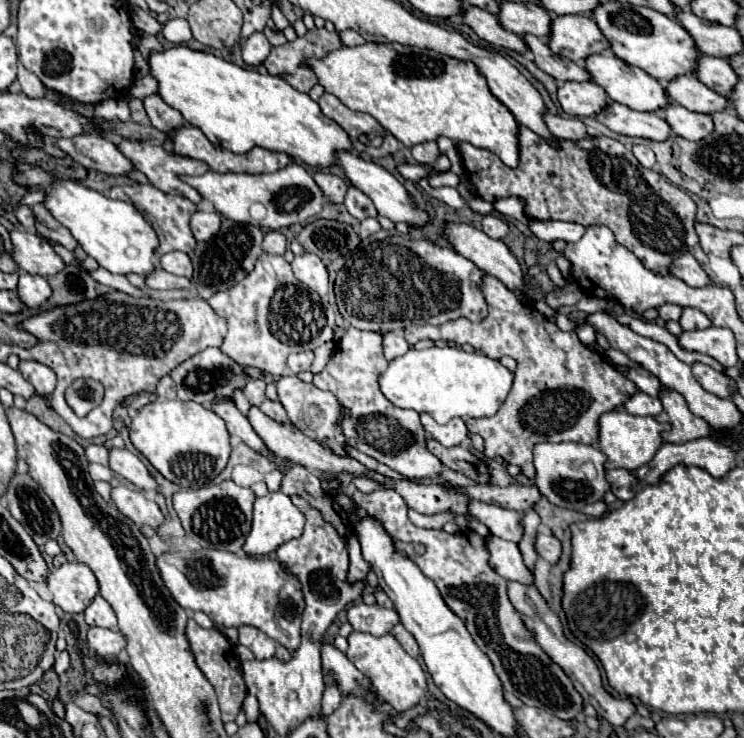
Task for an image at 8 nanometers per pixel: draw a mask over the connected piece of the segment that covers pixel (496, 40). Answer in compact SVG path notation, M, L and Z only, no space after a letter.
M465 6L463 16L467 24L473 28L473 32L493 46L501 46L515 52L525 52L529 48L521 36L505 30L503 24L497 20L497 16L491 12L485 12L477 6Z

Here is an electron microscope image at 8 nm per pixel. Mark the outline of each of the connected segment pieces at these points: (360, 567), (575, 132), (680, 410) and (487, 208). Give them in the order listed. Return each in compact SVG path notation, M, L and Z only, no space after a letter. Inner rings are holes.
M351 536L349 538L349 574L347 574L349 584L363 582L365 576L367 576L367 572L369 572L369 564L361 556L359 540L355 536Z
M545 114L545 122L549 126L549 130L563 140L583 140L589 138L591 134L587 132L587 126L577 120L577 118L561 118L561 116L553 116L553 114Z
M663 388L659 398L663 402L663 412L657 416L657 420L667 422L671 426L671 432L663 432L665 442L685 444L689 440L699 440L709 436L711 432L709 424L697 418L693 412L689 412L689 406L685 404L685 398L681 394Z
M474 198L468 202L470 208L479 212L480 214L486 215L494 211L493 203L485 201L481 198Z

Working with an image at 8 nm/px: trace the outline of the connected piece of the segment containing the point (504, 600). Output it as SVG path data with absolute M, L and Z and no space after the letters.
M355 490L353 500L361 504L367 514L377 516L395 540L425 544L425 554L415 558L417 566L437 584L447 606L465 622L473 640L489 656L495 672L503 682L505 692L515 694L527 706L541 708L563 720L573 720L581 714L581 694L573 688L563 668L555 664L533 640L529 628L521 620L521 614L509 602L507 580L497 576L497 572L493 572L493 568L489 566L489 550L483 536L477 536L473 530L449 534L445 530L427 530L413 526L407 518L407 504L395 490L377 490L371 494Z

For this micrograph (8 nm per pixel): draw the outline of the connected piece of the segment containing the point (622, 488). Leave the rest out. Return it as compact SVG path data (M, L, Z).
M625 468L607 470L607 478L611 482L611 492L619 500L631 500L639 490L639 484L633 484L633 472L631 470L625 470Z

